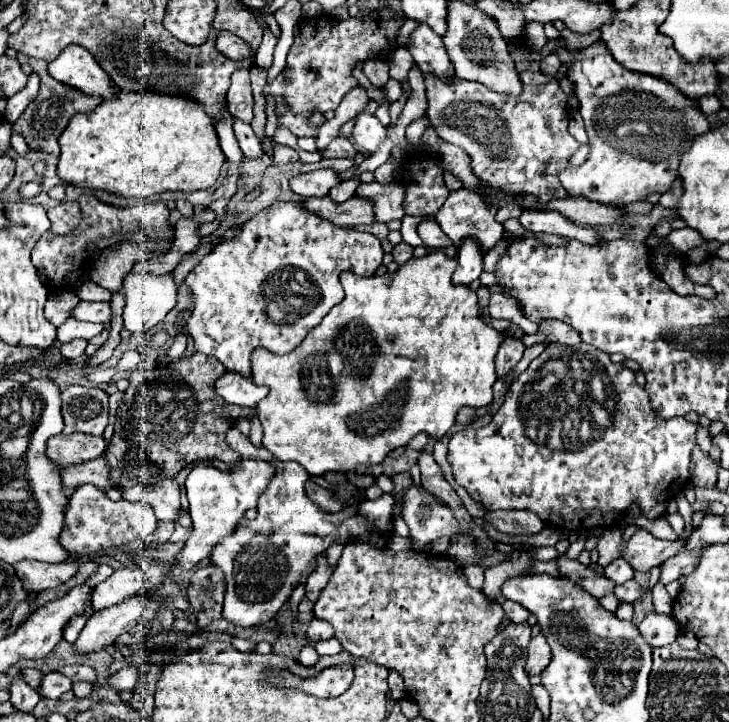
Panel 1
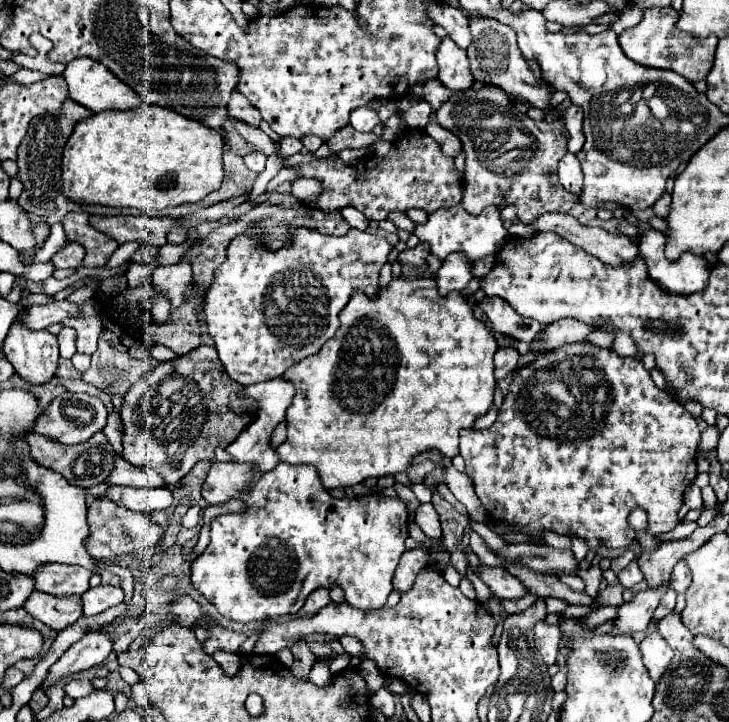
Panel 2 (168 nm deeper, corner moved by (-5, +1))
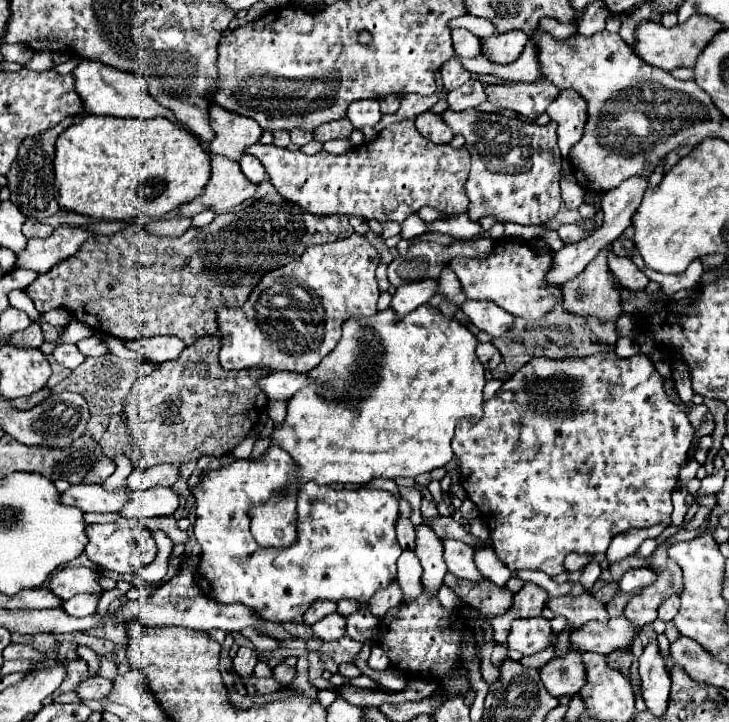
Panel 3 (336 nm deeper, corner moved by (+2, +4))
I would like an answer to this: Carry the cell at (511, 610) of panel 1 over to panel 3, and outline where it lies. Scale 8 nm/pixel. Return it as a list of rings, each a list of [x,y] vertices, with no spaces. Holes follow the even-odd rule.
[[[447,574],[445,584],[451,586],[463,602],[481,610],[483,616],[487,616],[487,618],[493,618],[497,614],[505,614],[509,610],[509,606],[513,604],[515,592],[507,590],[505,586],[497,586],[489,580],[469,582],[469,580],[461,580],[453,574]]]

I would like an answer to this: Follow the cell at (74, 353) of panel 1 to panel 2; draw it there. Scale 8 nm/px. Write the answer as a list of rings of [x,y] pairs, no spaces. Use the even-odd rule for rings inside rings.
[[[80,317],[80,319],[68,319],[68,325],[76,329],[78,333],[78,351],[92,355],[96,351],[96,341],[102,333],[102,321],[98,317]]]

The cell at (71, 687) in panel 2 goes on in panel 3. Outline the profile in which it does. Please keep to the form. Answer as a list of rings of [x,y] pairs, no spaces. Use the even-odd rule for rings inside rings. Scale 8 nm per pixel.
[[[91,676],[91,678],[83,680],[77,686],[75,692],[79,694],[81,702],[87,702],[87,700],[101,700],[107,694],[111,694],[111,690],[113,690],[113,682],[111,680],[105,680],[101,676]]]

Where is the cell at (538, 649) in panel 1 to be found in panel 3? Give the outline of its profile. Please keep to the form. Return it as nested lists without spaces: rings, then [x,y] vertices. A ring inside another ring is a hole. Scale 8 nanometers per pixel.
[[[523,618],[511,624],[509,632],[509,648],[521,652],[523,656],[533,656],[551,646],[553,630],[547,618]]]

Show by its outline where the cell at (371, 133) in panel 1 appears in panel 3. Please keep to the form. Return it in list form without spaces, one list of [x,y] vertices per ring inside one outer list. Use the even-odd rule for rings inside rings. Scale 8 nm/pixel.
[[[361,100],[361,102],[351,102],[349,108],[347,108],[347,118],[353,122],[355,128],[375,126],[375,124],[381,120],[379,100]]]

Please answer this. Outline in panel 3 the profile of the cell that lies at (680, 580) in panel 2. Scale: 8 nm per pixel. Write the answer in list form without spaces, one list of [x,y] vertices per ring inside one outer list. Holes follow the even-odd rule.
[[[673,594],[673,598],[667,598],[661,606],[659,606],[659,620],[663,622],[669,622],[675,618],[679,610],[679,594]]]

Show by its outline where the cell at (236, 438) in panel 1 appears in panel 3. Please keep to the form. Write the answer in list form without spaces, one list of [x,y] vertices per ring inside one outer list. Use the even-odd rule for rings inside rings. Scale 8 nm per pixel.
[[[275,402],[268,406],[267,414],[274,422],[274,430],[282,425],[286,416],[286,410],[286,402]]]

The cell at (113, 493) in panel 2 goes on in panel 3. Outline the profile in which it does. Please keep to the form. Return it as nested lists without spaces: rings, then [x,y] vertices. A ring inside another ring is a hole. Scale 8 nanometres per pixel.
[[[79,484],[61,494],[61,502],[77,506],[83,512],[119,512],[129,498],[129,488],[107,490],[103,484]]]

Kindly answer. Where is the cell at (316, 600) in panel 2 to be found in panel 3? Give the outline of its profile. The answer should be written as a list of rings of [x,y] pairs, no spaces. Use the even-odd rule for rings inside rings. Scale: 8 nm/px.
[[[313,602],[313,606],[309,606],[309,610],[305,612],[305,624],[315,624],[317,620],[335,610],[337,610],[335,602]]]

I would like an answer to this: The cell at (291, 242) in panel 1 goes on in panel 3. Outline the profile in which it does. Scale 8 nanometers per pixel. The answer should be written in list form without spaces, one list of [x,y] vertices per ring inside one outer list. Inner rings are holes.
[[[361,234],[307,246],[301,258],[263,274],[243,306],[217,308],[221,336],[219,364],[225,370],[267,368],[309,372],[335,348],[345,320],[377,312],[377,264],[377,248]]]

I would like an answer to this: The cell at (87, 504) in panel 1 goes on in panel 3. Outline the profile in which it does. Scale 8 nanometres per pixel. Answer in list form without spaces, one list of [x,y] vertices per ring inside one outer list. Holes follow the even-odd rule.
[[[129,518],[125,520],[125,524],[87,524],[85,534],[89,538],[89,544],[85,546],[85,554],[89,556],[89,560],[121,574],[137,572],[139,568],[151,564],[157,554],[157,544],[151,536],[151,530],[139,520]]]

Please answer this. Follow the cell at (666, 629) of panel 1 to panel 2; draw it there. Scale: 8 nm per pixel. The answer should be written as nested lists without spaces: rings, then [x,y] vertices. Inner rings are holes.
[[[652,631],[644,637],[644,641],[640,643],[640,651],[642,651],[642,661],[648,669],[648,675],[652,677],[654,683],[658,683],[666,667],[670,665],[674,651],[658,631]]]

